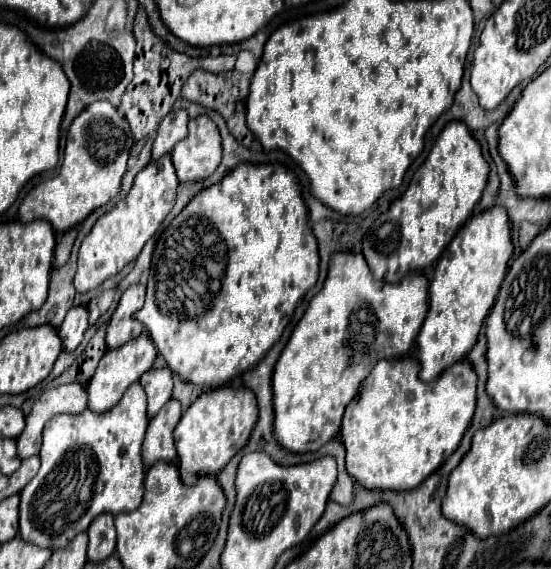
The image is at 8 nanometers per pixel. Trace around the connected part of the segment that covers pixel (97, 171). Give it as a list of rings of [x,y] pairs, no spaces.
[[[105,101],[91,103],[71,123],[65,145],[65,159],[59,173],[27,193],[19,207],[19,219],[23,223],[29,223],[33,219],[47,219],[55,233],[69,231],[75,225],[83,223],[89,213],[119,193],[131,145],[133,133],[127,119],[117,111],[117,107]]]

